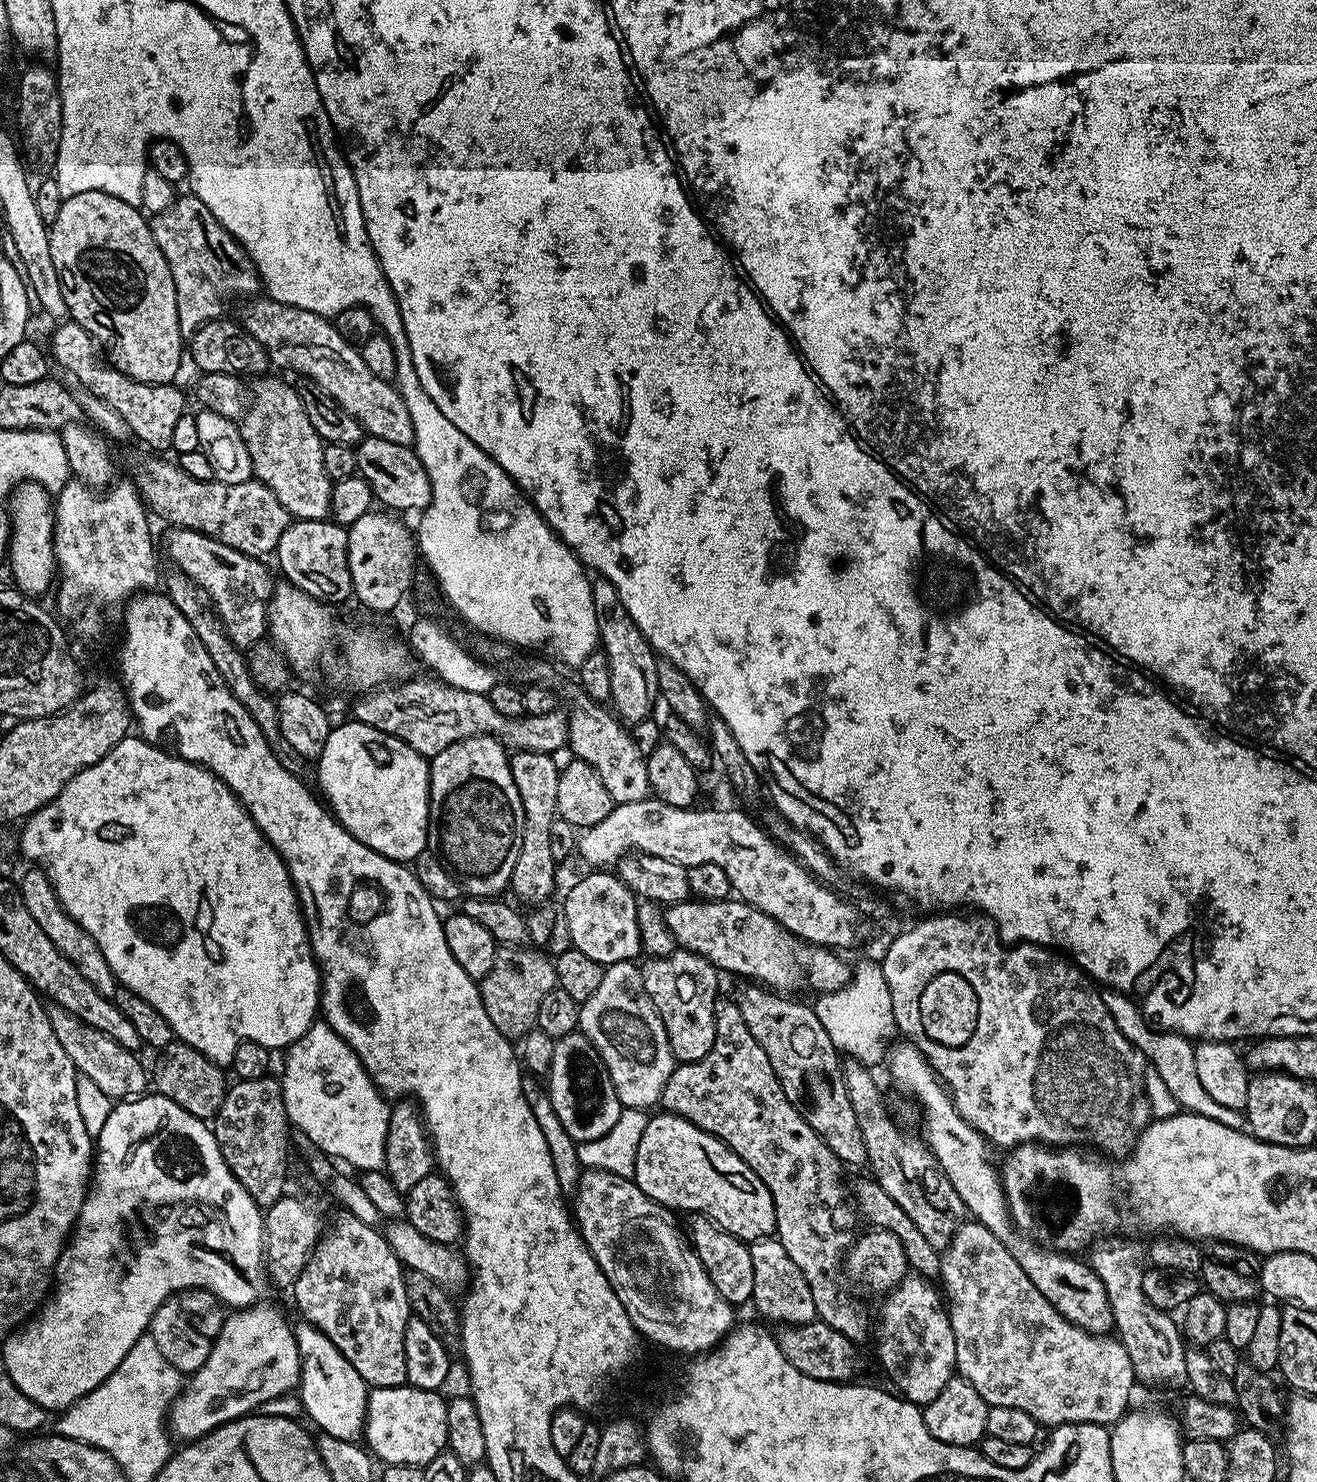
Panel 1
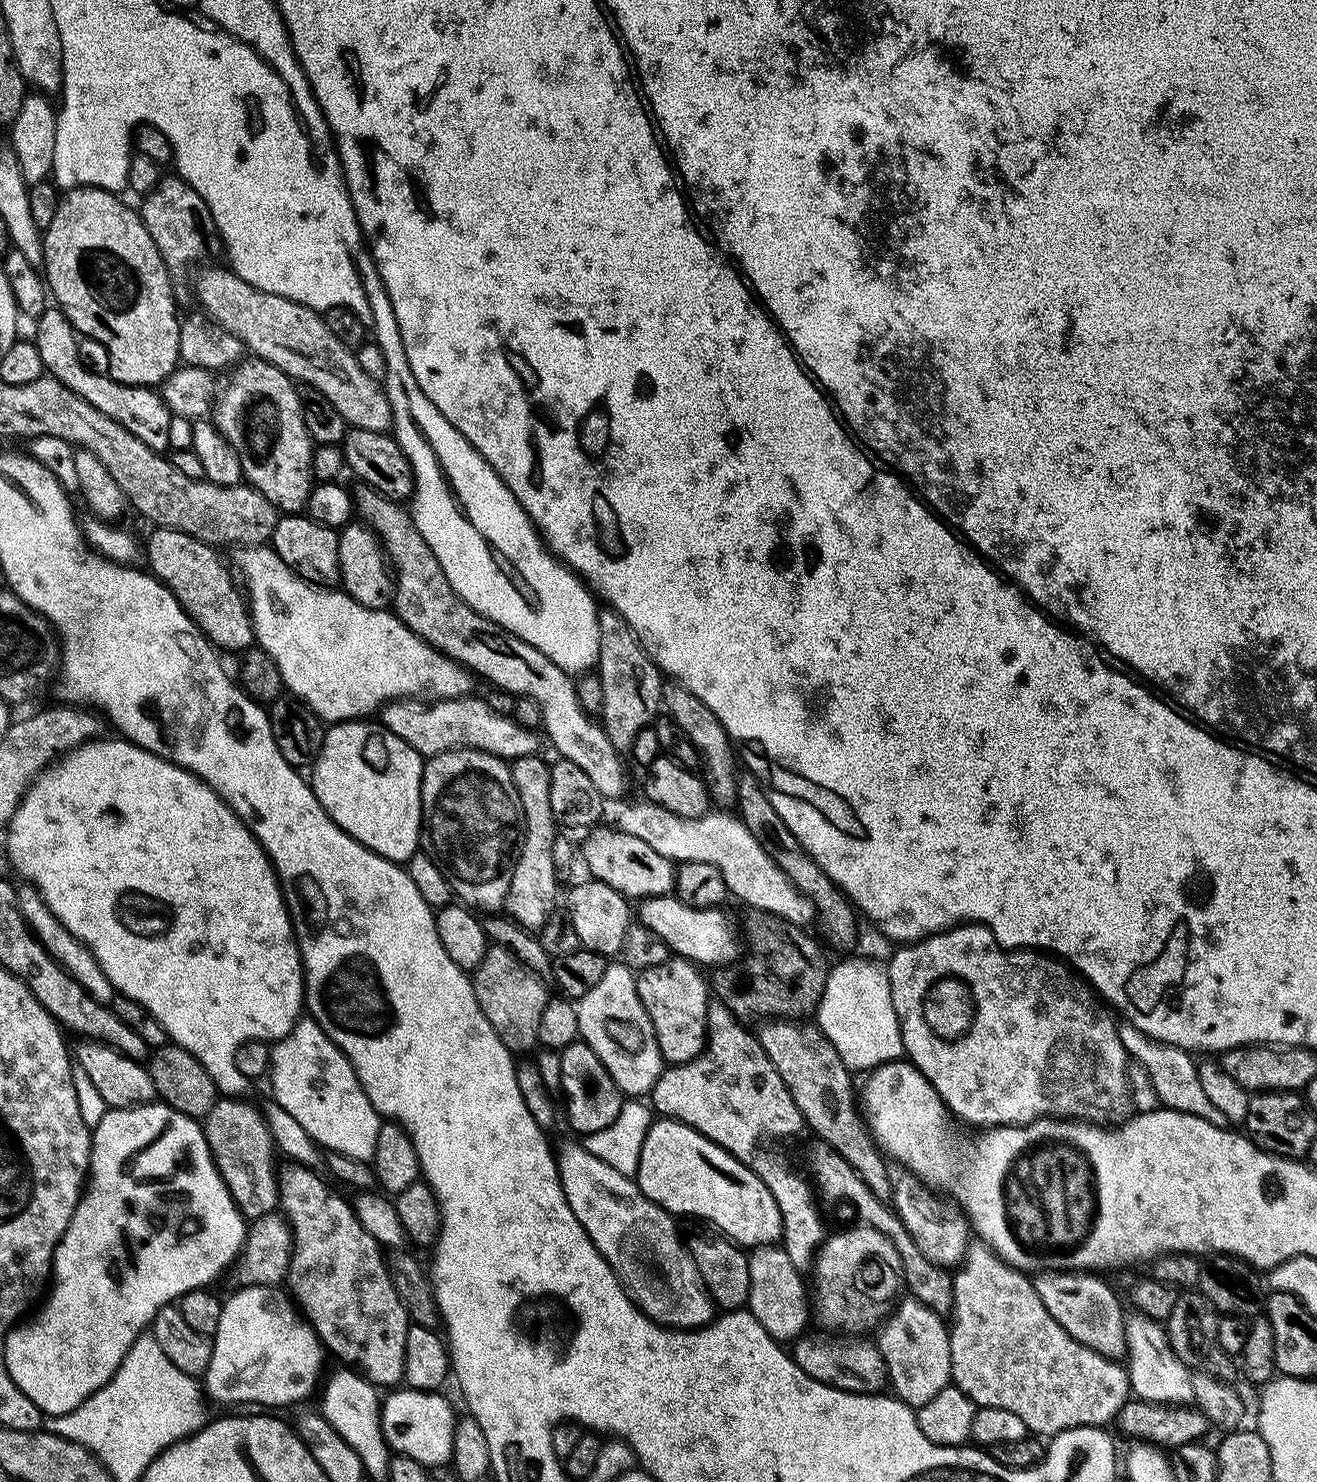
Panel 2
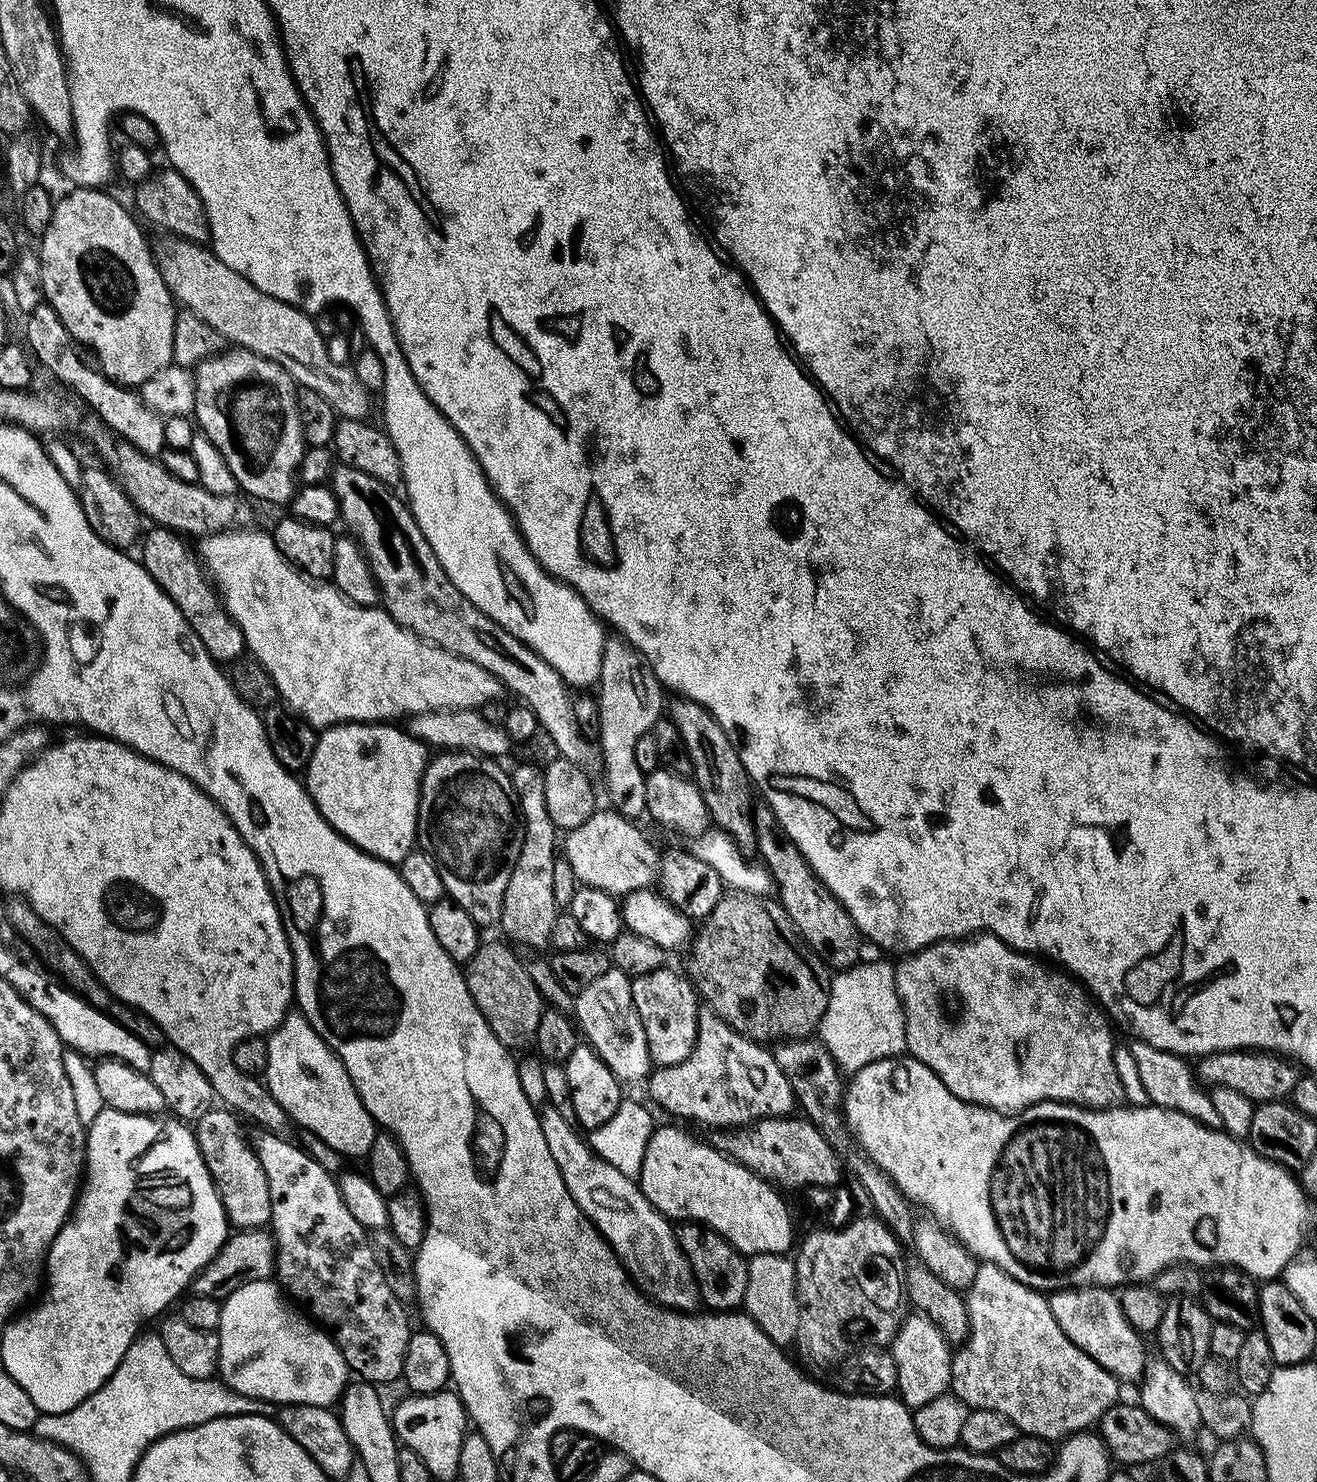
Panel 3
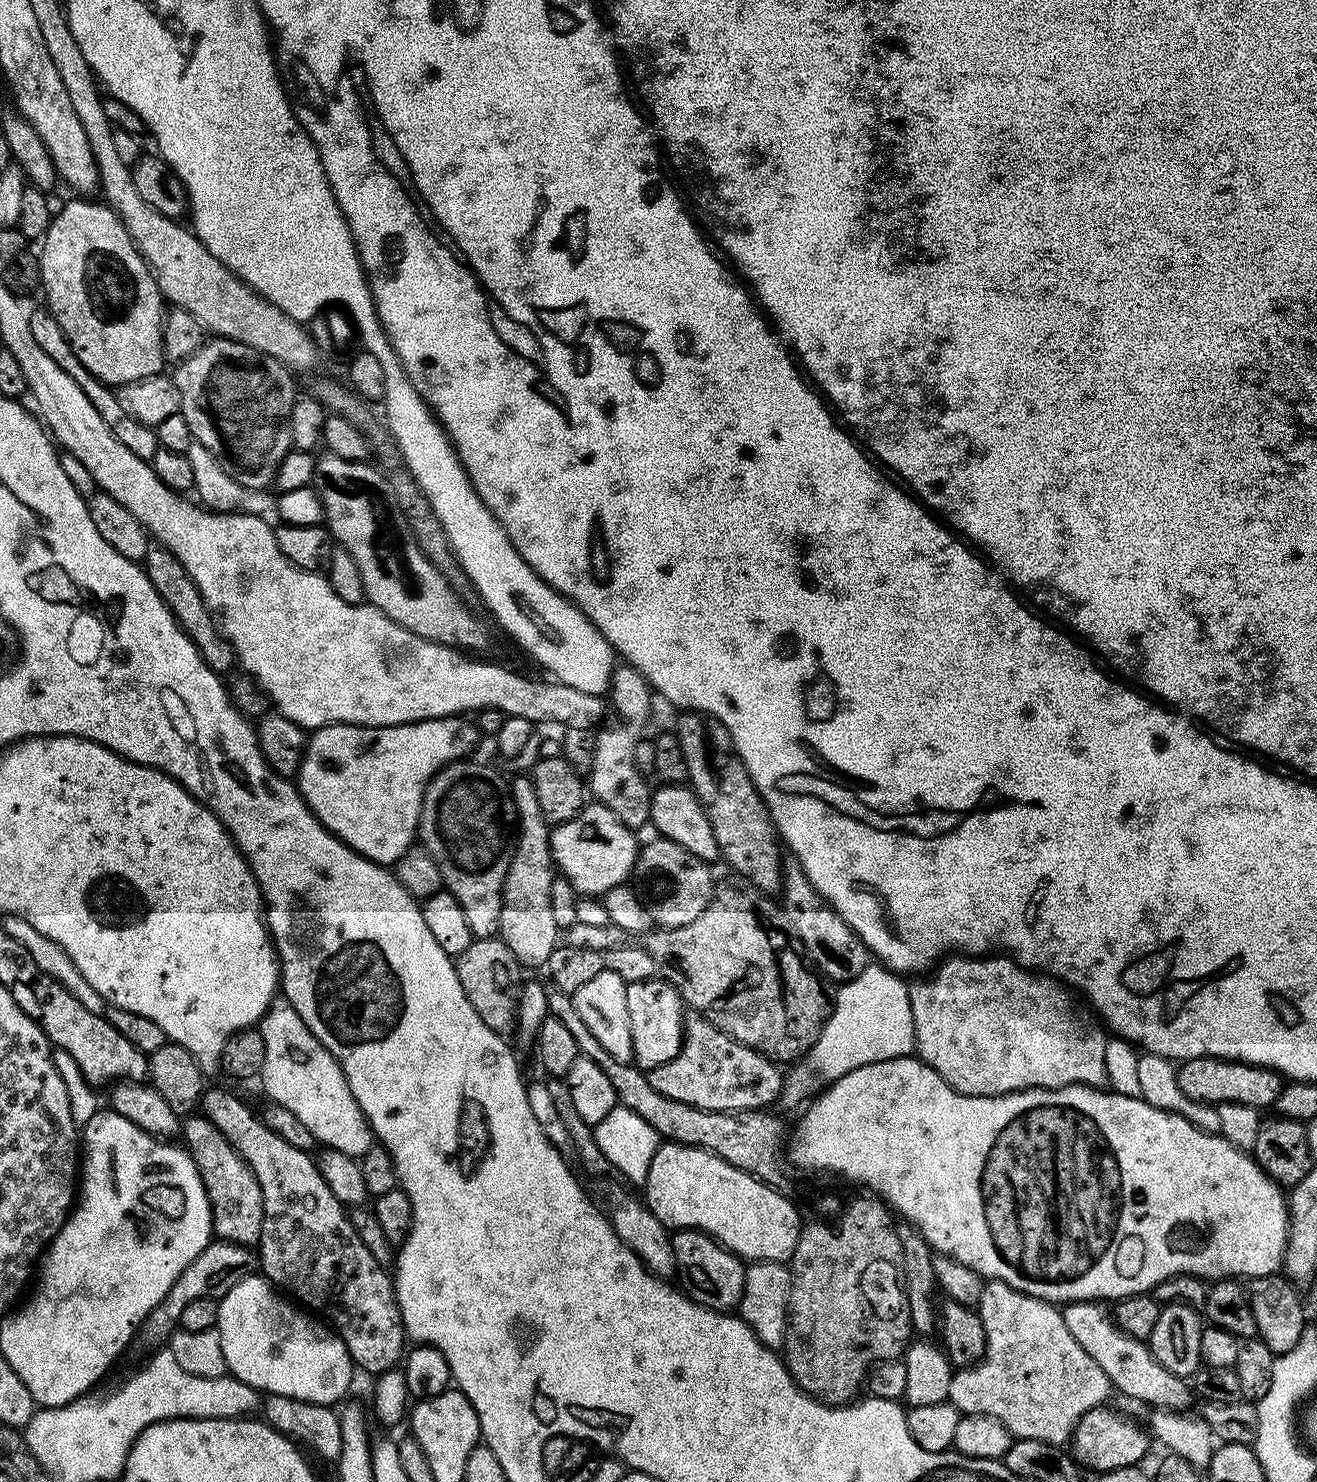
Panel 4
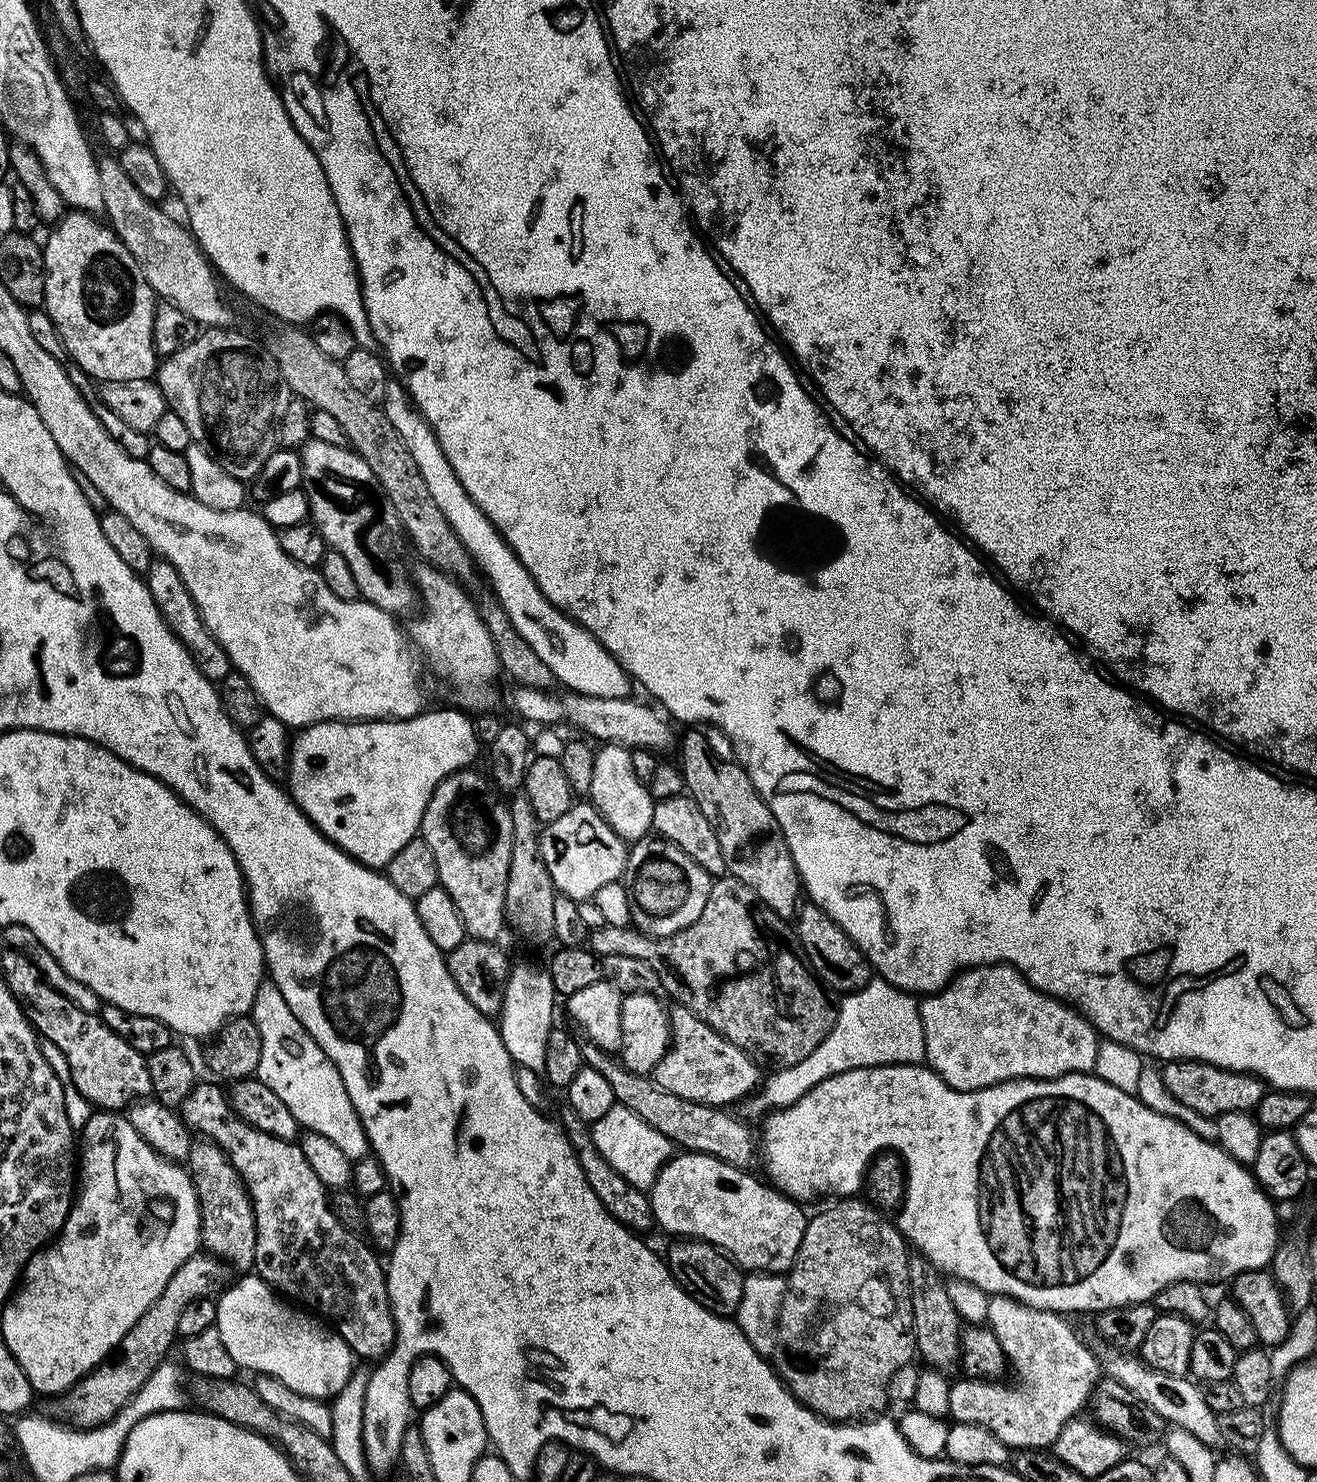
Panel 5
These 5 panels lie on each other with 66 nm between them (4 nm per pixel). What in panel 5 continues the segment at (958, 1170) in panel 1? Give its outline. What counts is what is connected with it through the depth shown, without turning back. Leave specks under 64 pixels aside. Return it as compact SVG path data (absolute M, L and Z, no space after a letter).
M1112 1354L1107 1361L1103 1361L1102 1368L1107 1379L1122 1382L1138 1402L1150 1406L1154 1414L1158 1414L1169 1425L1186 1430L1198 1438L1198 1442L1213 1446L1221 1443L1216 1425L1217 1413L1206 1406L1206 1398L1202 1398L1199 1387L1188 1376L1175 1376L1162 1374L1162 1370L1154 1370L1149 1364L1144 1363L1136 1354Z

